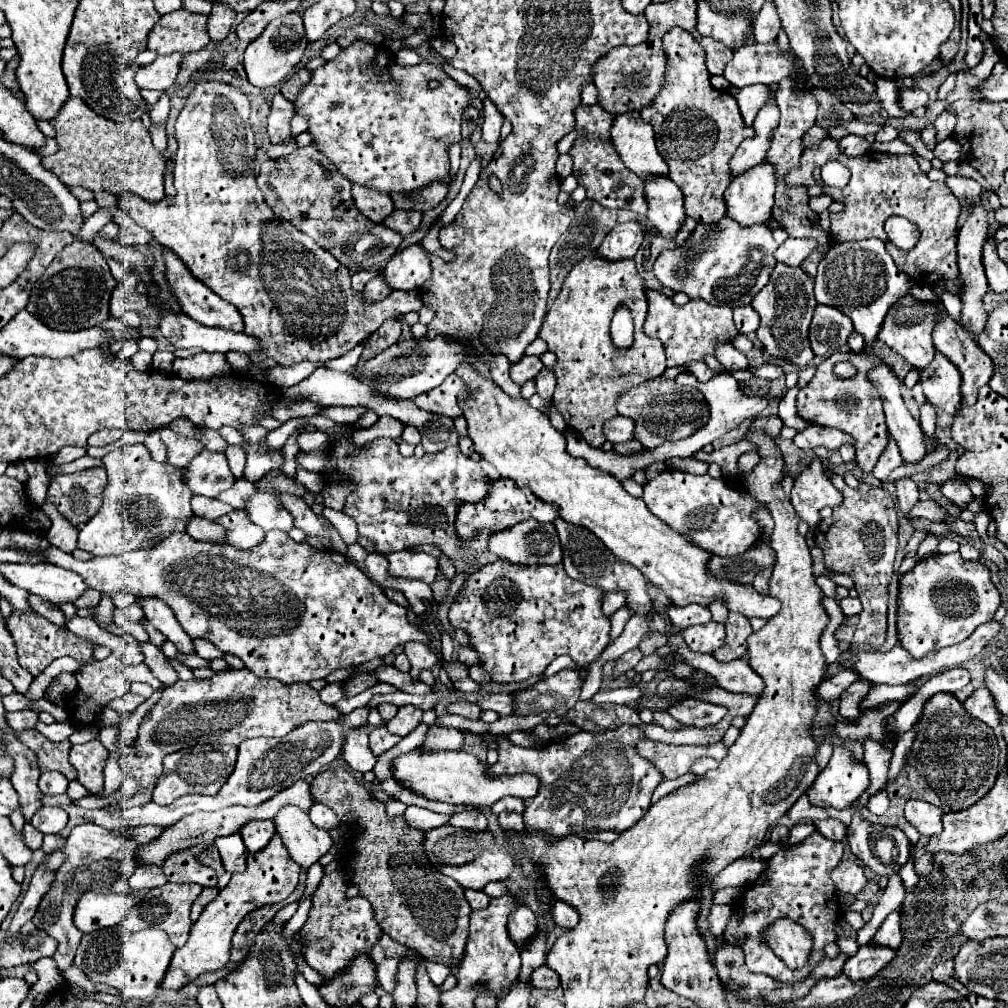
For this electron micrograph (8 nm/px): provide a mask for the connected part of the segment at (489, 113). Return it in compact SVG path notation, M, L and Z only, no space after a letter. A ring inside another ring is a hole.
M489 98L482 101L483 104L483 141L485 143L497 143L499 131L505 121L501 111L491 103Z

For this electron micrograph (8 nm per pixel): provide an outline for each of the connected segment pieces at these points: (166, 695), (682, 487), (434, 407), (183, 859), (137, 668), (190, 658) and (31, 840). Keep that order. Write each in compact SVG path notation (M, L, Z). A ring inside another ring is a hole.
M231 669L231 671L221 671L215 673L211 679L195 679L195 681L177 681L173 687L163 689L161 699L153 705L149 717L145 717L141 721L141 727L137 731L137 739L133 743L133 747L125 745L121 739L117 741L119 745L119 767L123 773L131 775L133 779L137 779L139 791L131 797L131 799L123 799L123 801L113 801L115 809L131 809L131 807L139 807L151 801L151 791L155 789L155 783L159 781L161 773L163 773L163 757L175 751L181 751L185 747L191 745L199 745L199 743L231 743L231 745L239 745L245 739L253 739L253 737L285 737L291 729L303 725L305 721L331 721L331 719L339 719L341 713L335 711L335 707L325 705L317 691L311 689L305 683L295 683L295 685L285 685L277 679L261 679L257 675L253 675L247 669Z
M665 469L655 479L647 481L643 489L643 501L653 515L709 553L721 557L743 555L761 537L761 529L757 521L753 521L751 513L763 505L749 495L743 497L737 483L729 477L713 479L709 475L691 475L677 469Z
M453 373L439 387L435 387L433 391L427 391L425 395L417 395L413 401L419 409L455 419L461 415L457 399L463 397L465 393L467 393L467 385Z
M191 847L169 855L163 863L163 873L167 881L173 883L199 883L201 887L217 887L217 873L211 867L203 867L197 855L203 847Z
M141 663L141 665L133 665L133 667L125 665L125 667L123 667L123 671L125 671L125 675L127 675L127 679L129 679L129 681L149 683L149 685L153 687L153 691L157 691L157 689L161 687L161 681L159 681L151 671L149 671L149 667L147 667L145 663Z
M177 655L177 659L181 661L181 663L185 663L187 667L191 667L191 669L197 669L197 667L209 667L209 661L205 661L205 659L201 659L199 655Z
M25 823L23 837L25 837L25 845L27 845L31 851L39 849L39 847L41 847L41 843L43 843L43 833L41 833L41 831L37 831L35 827L31 827L29 823Z

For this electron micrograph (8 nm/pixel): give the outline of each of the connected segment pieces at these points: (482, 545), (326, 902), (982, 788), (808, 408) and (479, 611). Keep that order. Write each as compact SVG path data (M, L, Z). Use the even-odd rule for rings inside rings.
M377 438L363 447L355 447L351 439L341 439L339 443L335 443L331 447L327 471L330 469L336 473L336 476L347 476L357 485L357 489L347 497L343 513L355 519L359 535L371 539L381 555L389 555L395 551L403 551L403 549L419 547L419 545L427 545L427 543L439 547L449 559L457 559L457 561L473 561L473 559L477 559L479 553L487 551L487 539L491 537L491 533L487 529L481 529L477 533L477 539L473 539L473 541L461 541L455 533L457 507L465 501L477 503L479 499L485 499L485 495L493 483L483 473L479 461L465 457L461 453L459 445L447 447L445 451L437 453L426 453L425 457L420 459L415 456L401 457L397 443L393 439Z
M341 871L323 877L323 885L317 887L311 897L311 911L307 923L301 927L299 937L305 943L305 961L323 977L331 977L343 971L357 953L369 953L381 935L381 927L373 917L373 907L363 897L349 899L345 895L349 887L349 877Z
M937 693L927 701L923 709L919 733L913 743L913 749L909 751L909 759L901 775L887 787L887 795L891 801L889 809L881 817L867 815L863 819L885 827L901 829L911 841L911 845L915 845L919 841L915 839L915 827L911 827L903 817L903 807L909 799L933 803L943 813L963 811L977 803L983 795L987 795L987 791L993 787L997 779L997 773L999 773L999 747L995 731L985 723L973 719L963 709L961 701L957 701L951 693Z
M833 353L829 359L825 359L823 363L817 365L817 371L815 371L815 377L811 379L811 383L797 393L797 411L805 421L809 421L813 425L823 425L823 427L835 427L835 429L845 431L855 437L857 465L865 473L873 471L879 455L883 453L883 449L887 445L887 423L883 417L883 401L873 399L873 385L867 379L867 373L875 365L875 361L883 363L881 359L877 359L875 355L869 355L869 353L861 353L861 355ZM841 361L849 361L851 365L855 365L857 373L849 379L837 377L833 373L833 367Z
M495 561L495 563L489 563L489 565L483 565L479 567L475 573L471 573L459 595L455 597L455 601L451 603L451 609L449 609L449 623L453 627L459 627L463 629L467 635L469 635L469 641L471 641L471 647L477 651L479 655L479 663L481 667L491 675L491 681L495 683L509 683L509 681L525 681L533 675L541 675L547 665L559 657L559 655L569 655L579 667L585 667L589 665L593 659L597 659L601 655L601 651L607 647L609 643L609 631L611 631L611 625L609 625L609 619L603 615L601 611L601 601L603 601L603 591L599 587L591 587L591 585L585 585L585 583L577 583L575 579L571 579L569 575L565 575L565 569L559 565L533 565L533 567L525 567L525 565L513 565L513 563L505 563L505 561Z

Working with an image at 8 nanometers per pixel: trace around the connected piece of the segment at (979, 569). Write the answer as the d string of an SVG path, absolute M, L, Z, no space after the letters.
M959 553L929 555L901 579L899 589L899 641L915 659L965 641L981 623L993 619L1001 595L991 583L983 561L965 561Z

